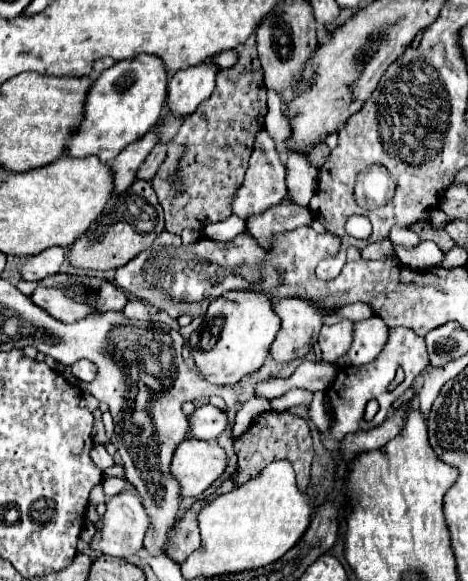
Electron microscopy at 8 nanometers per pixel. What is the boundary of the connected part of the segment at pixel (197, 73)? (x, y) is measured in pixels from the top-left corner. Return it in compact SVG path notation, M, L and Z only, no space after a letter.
M214 57L196 67L176 71L168 83L168 107L176 115L194 113L196 107L214 91L218 73L220 67L214 63Z

